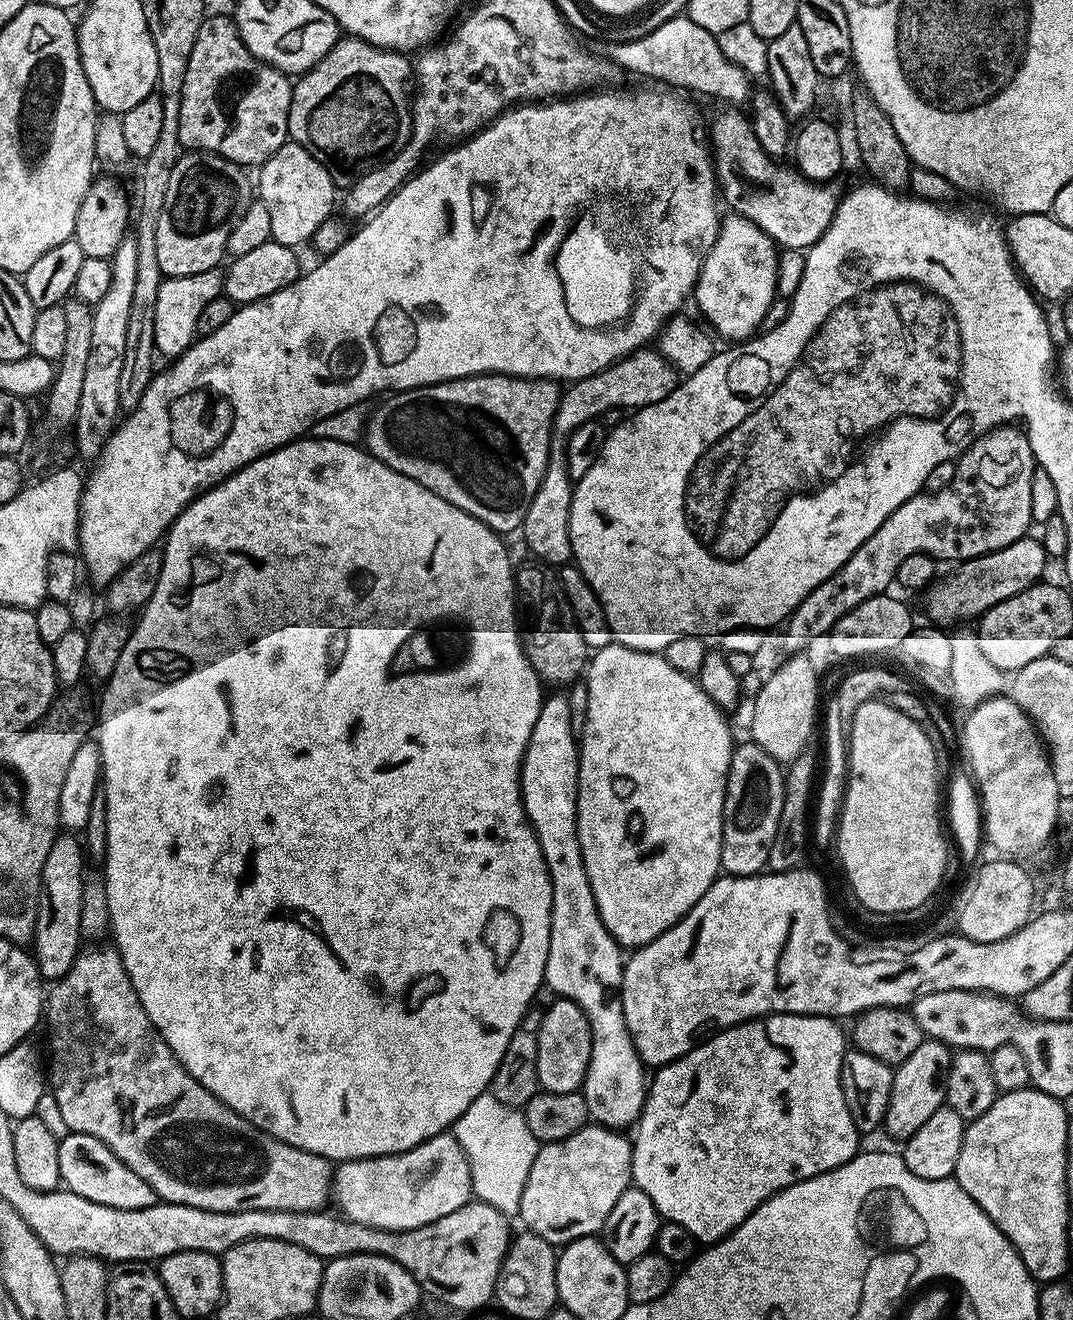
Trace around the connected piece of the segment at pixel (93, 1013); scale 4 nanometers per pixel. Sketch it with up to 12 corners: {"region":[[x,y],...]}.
{"region":[[114,946],[46,992],[50,1093],[166,1204],[318,1212],[333,1165],[178,1062]]}

